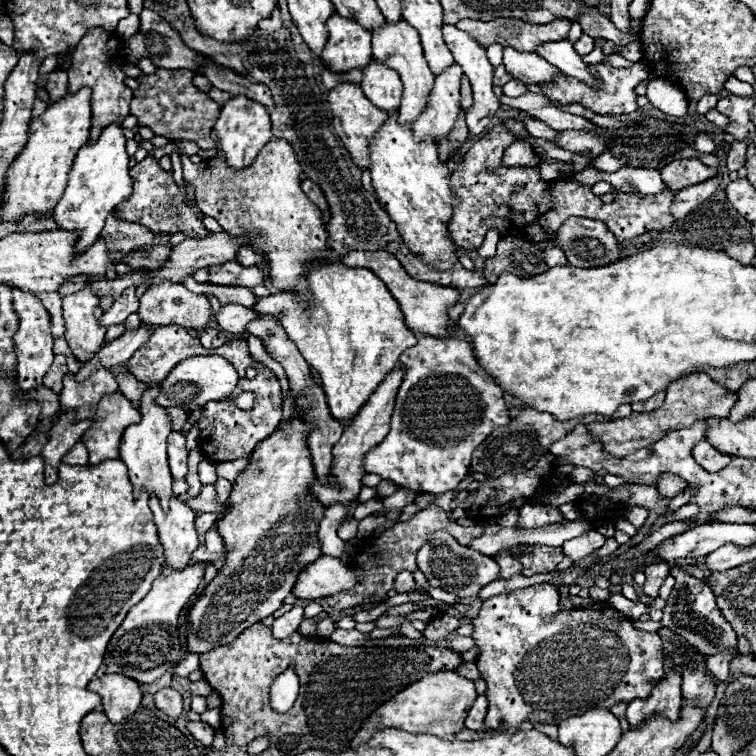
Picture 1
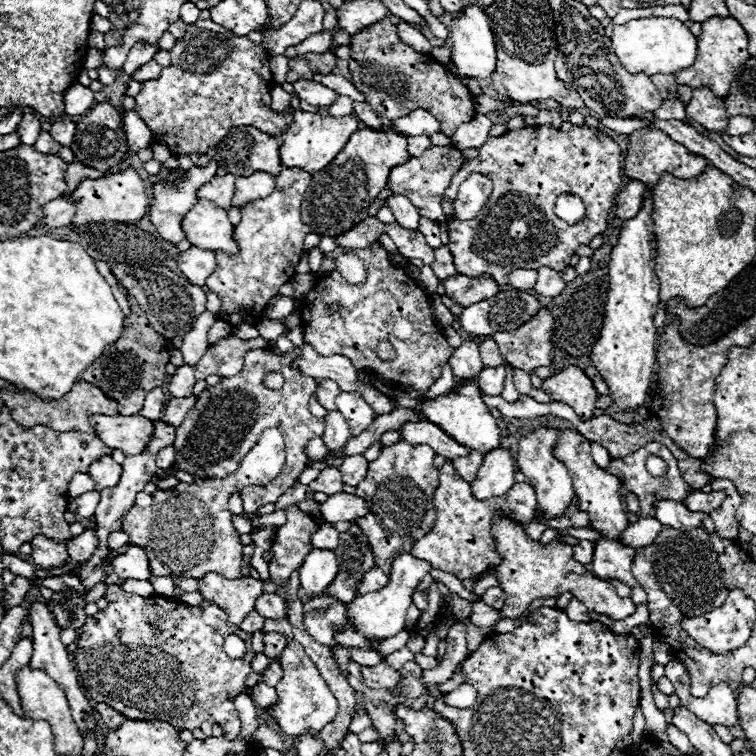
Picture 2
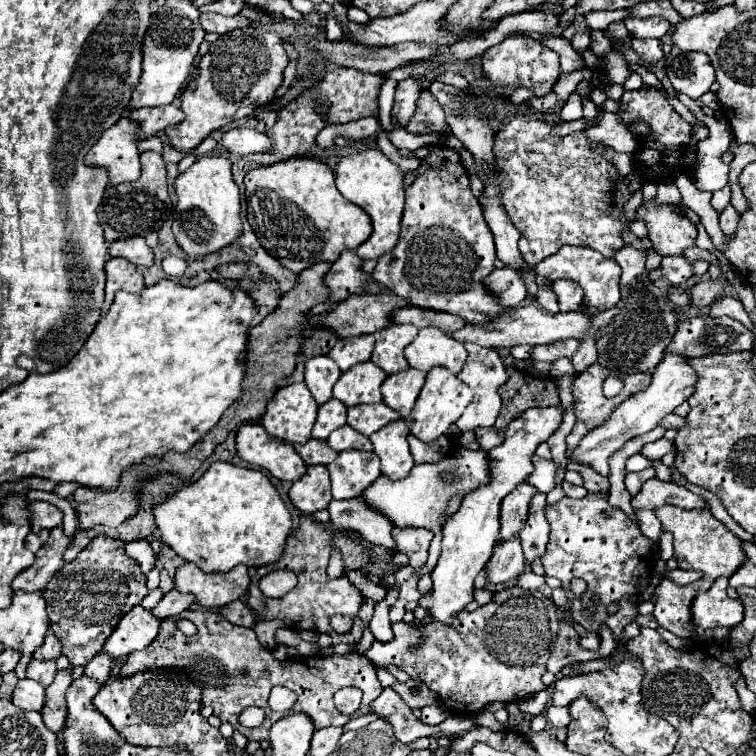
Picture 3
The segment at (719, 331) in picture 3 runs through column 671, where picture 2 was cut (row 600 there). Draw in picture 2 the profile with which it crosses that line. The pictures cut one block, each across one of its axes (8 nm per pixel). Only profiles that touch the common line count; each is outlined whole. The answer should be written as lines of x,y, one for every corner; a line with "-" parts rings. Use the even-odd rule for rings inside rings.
352,520
350,528
340,534
340,544
334,552
340,564
340,572
336,574
336,580
324,590
324,594
350,604
356,598
356,588
364,572
374,566
372,548
368,546
368,538
356,520

